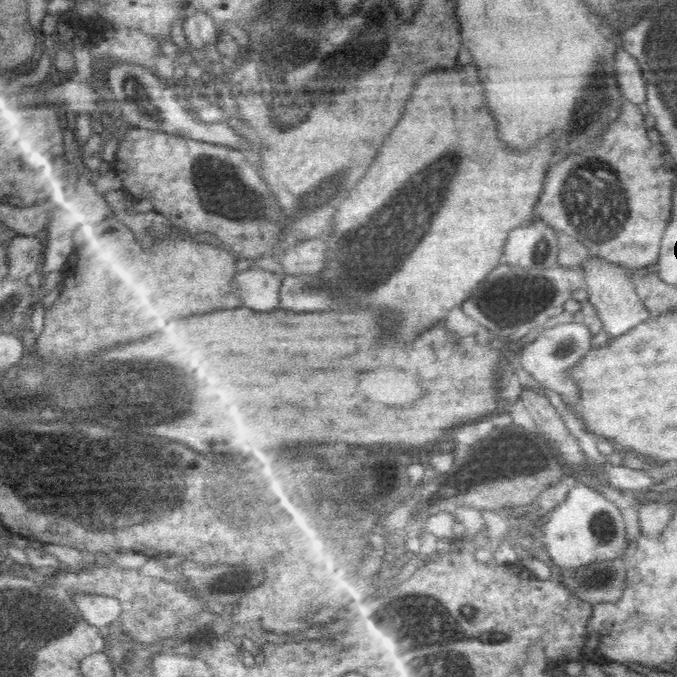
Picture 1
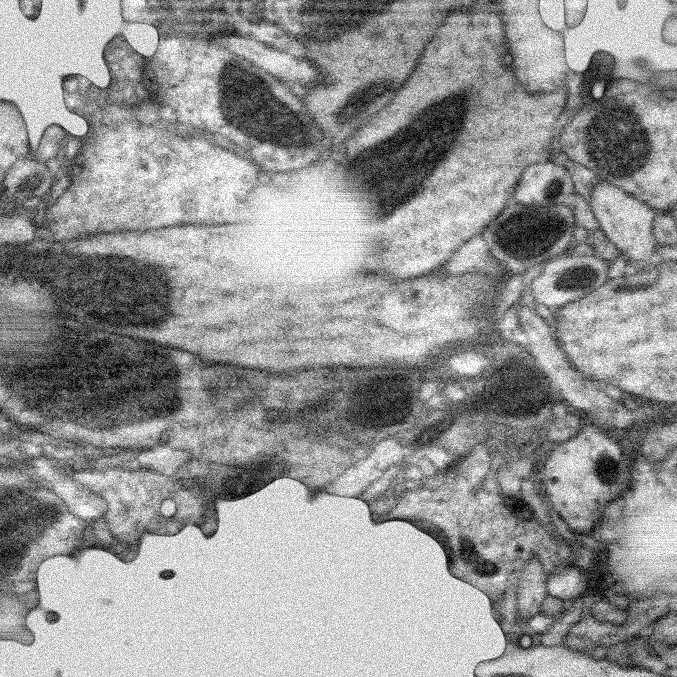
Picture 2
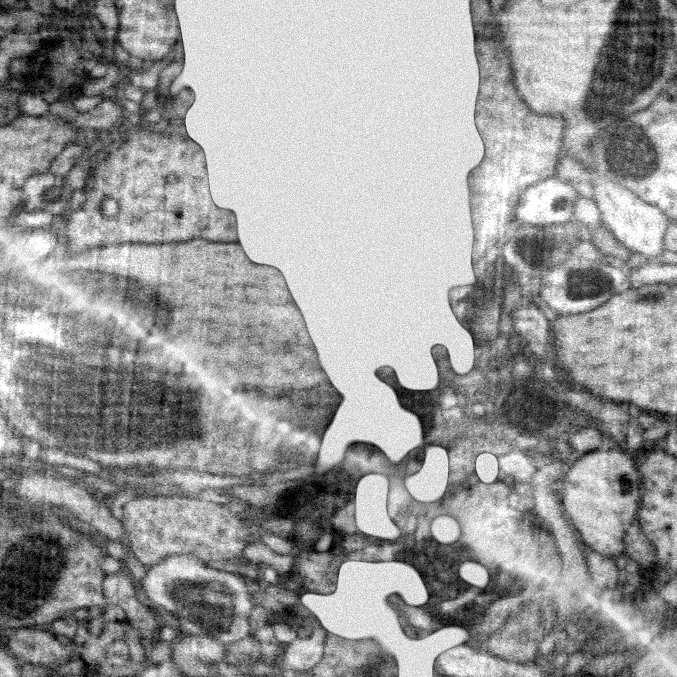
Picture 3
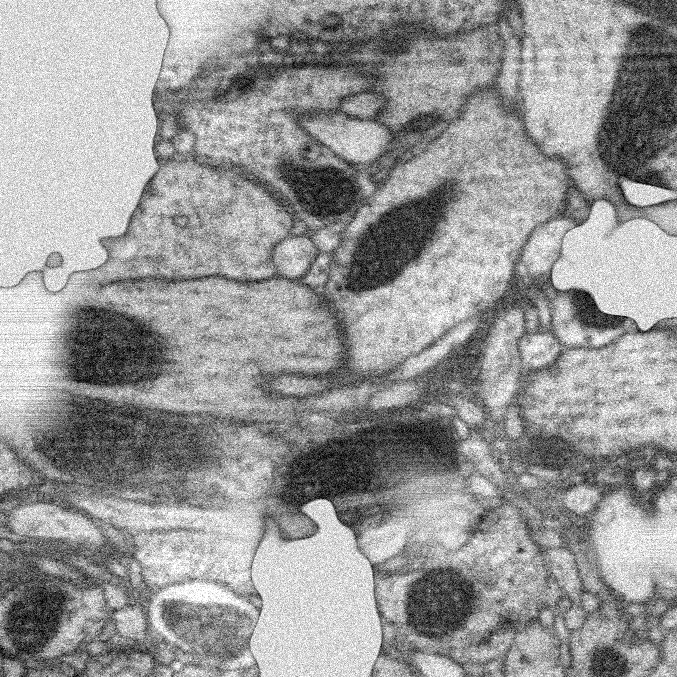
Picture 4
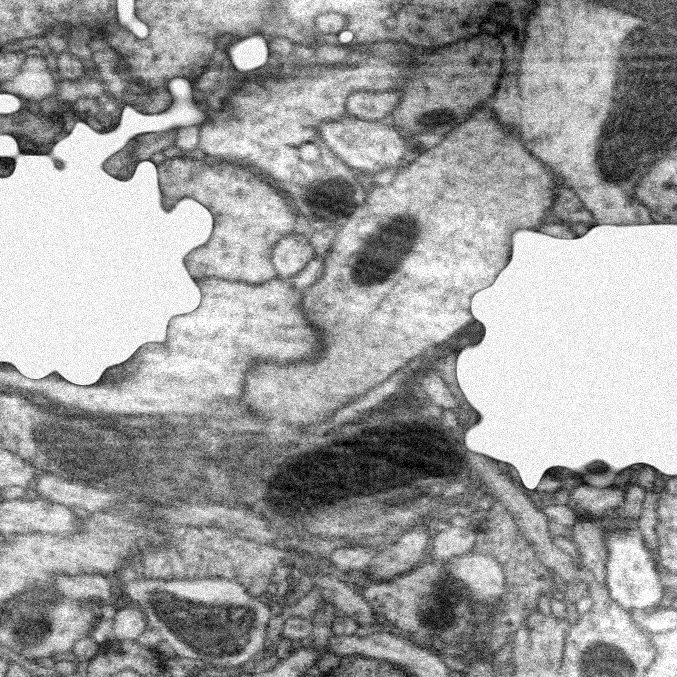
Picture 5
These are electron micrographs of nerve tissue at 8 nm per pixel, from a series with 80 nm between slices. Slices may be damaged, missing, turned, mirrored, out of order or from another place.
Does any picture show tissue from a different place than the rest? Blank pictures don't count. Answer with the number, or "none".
none

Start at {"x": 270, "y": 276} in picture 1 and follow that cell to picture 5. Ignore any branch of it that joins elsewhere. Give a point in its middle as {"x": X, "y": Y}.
{"x": 292, "y": 254}

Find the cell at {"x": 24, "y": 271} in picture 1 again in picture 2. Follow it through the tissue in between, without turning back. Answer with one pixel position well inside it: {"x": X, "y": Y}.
{"x": 45, "y": 146}

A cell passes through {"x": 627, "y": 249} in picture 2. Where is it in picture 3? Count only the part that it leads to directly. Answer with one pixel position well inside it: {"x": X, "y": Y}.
{"x": 588, "y": 41}

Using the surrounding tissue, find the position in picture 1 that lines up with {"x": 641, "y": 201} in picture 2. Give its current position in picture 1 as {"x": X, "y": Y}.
{"x": 622, "y": 263}

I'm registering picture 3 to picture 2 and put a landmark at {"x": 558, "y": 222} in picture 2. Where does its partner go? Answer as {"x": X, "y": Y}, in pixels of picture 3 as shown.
{"x": 571, "y": 233}

